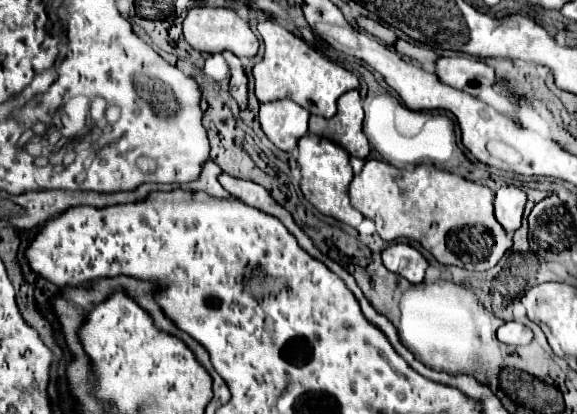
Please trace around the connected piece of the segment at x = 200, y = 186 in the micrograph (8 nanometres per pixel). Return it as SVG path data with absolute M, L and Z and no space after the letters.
M208 159L204 165L202 165L202 171L200 171L200 177L196 181L190 181L188 187L192 191L210 191L212 195L222 195L224 199L230 197L226 191L222 191L222 185L218 183L218 173L222 169L212 161Z

